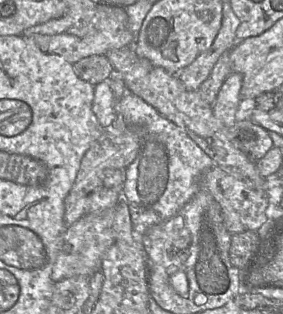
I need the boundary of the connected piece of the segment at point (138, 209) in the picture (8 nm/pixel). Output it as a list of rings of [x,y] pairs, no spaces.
[[[126,87],[123,97],[115,103],[115,110],[117,114],[123,115],[128,127],[135,129],[140,136],[137,156],[125,171],[122,196],[129,206],[133,230],[136,236],[142,239],[150,227],[177,214],[193,198],[200,189],[201,175],[216,163],[183,127],[161,115],[152,105],[131,93]]]

